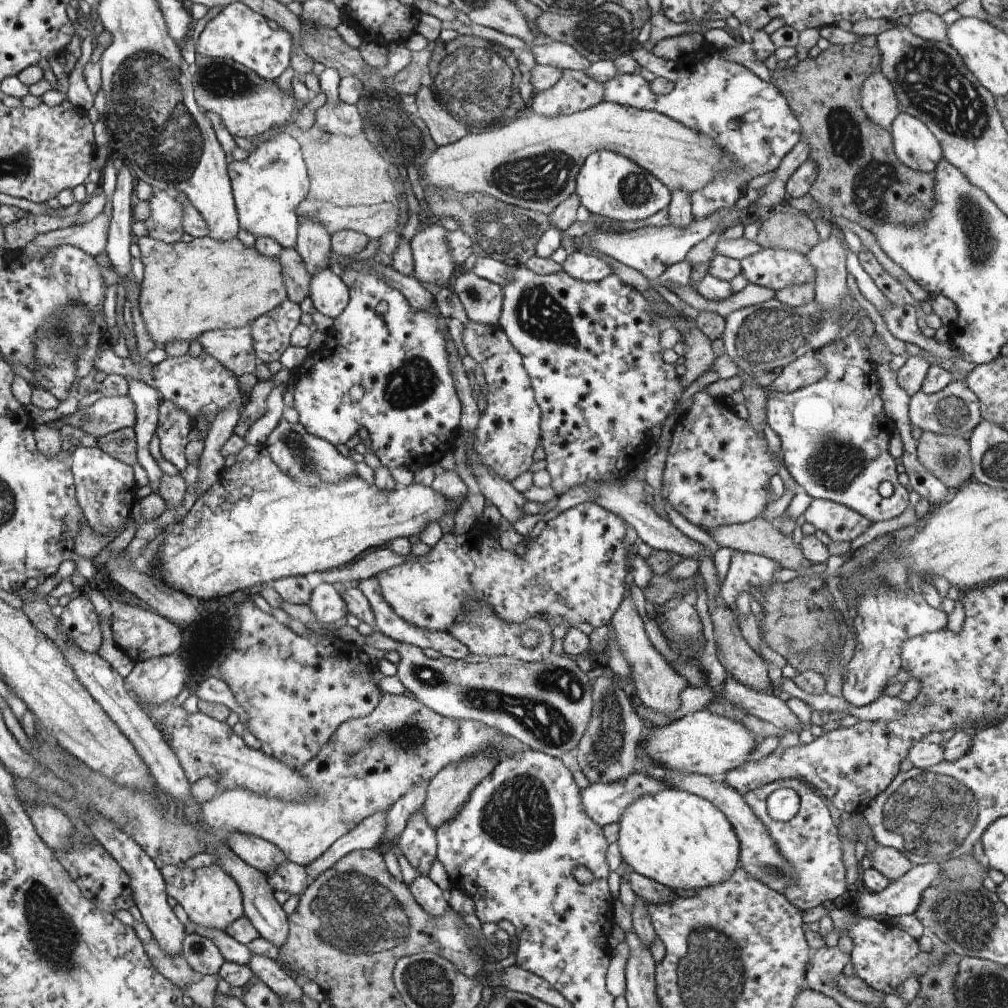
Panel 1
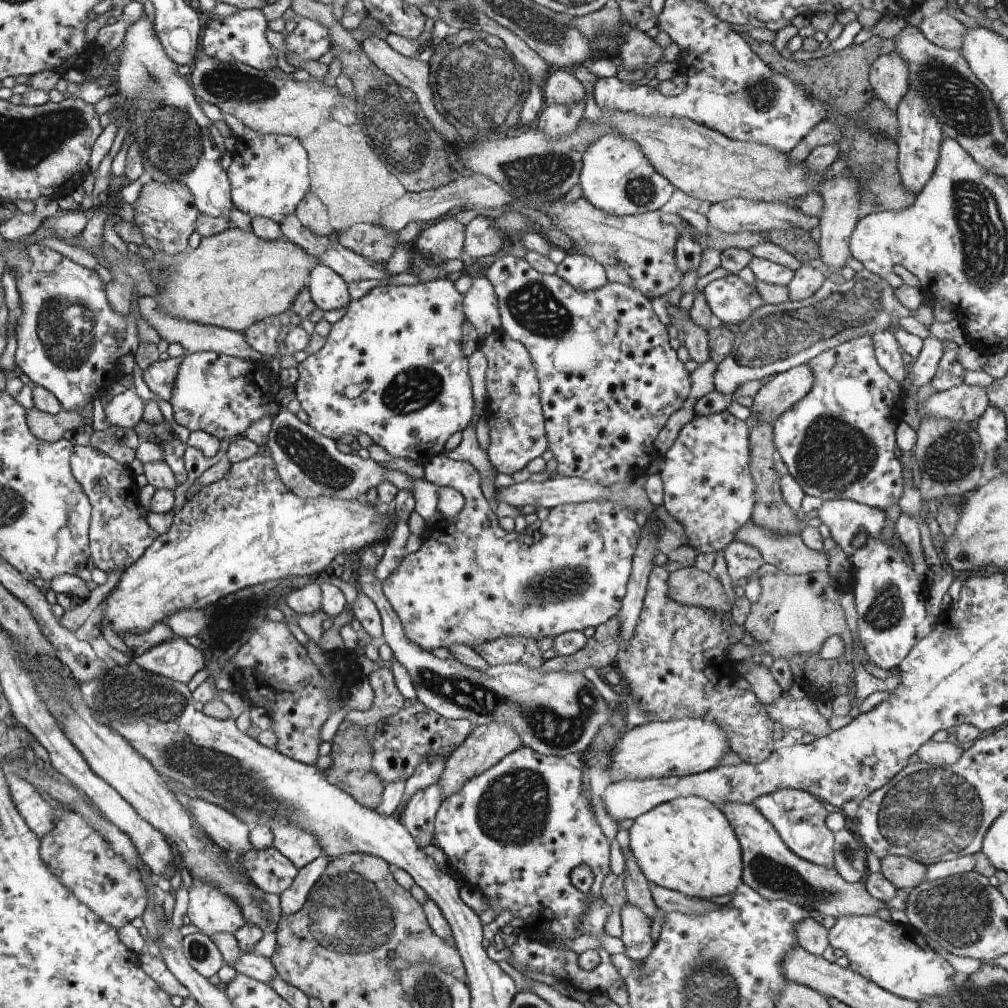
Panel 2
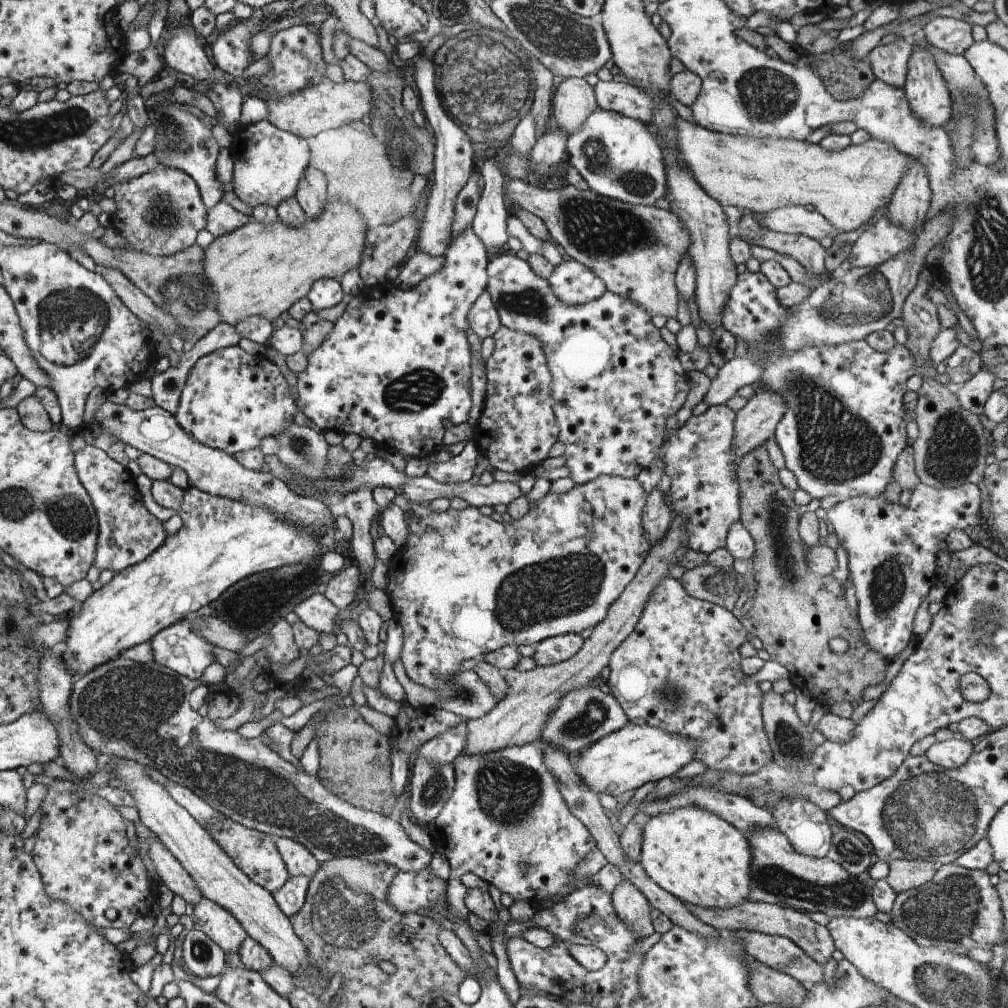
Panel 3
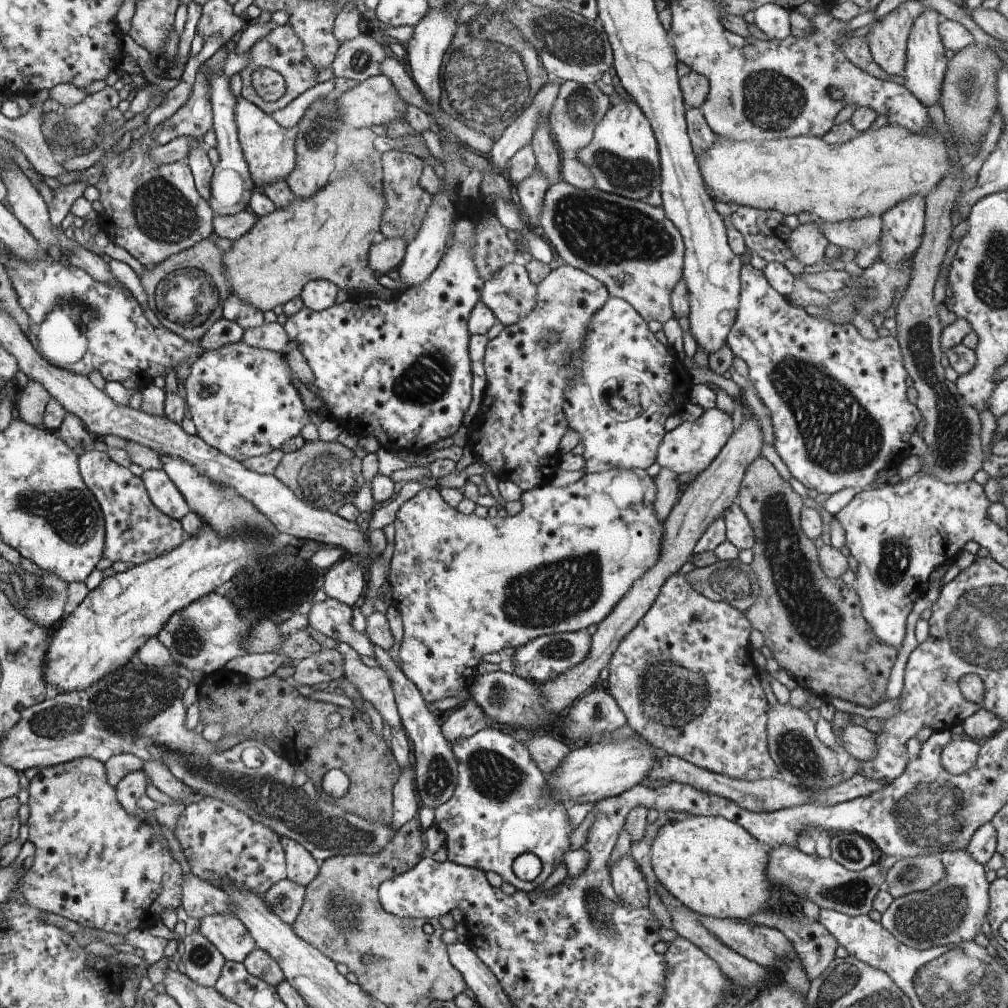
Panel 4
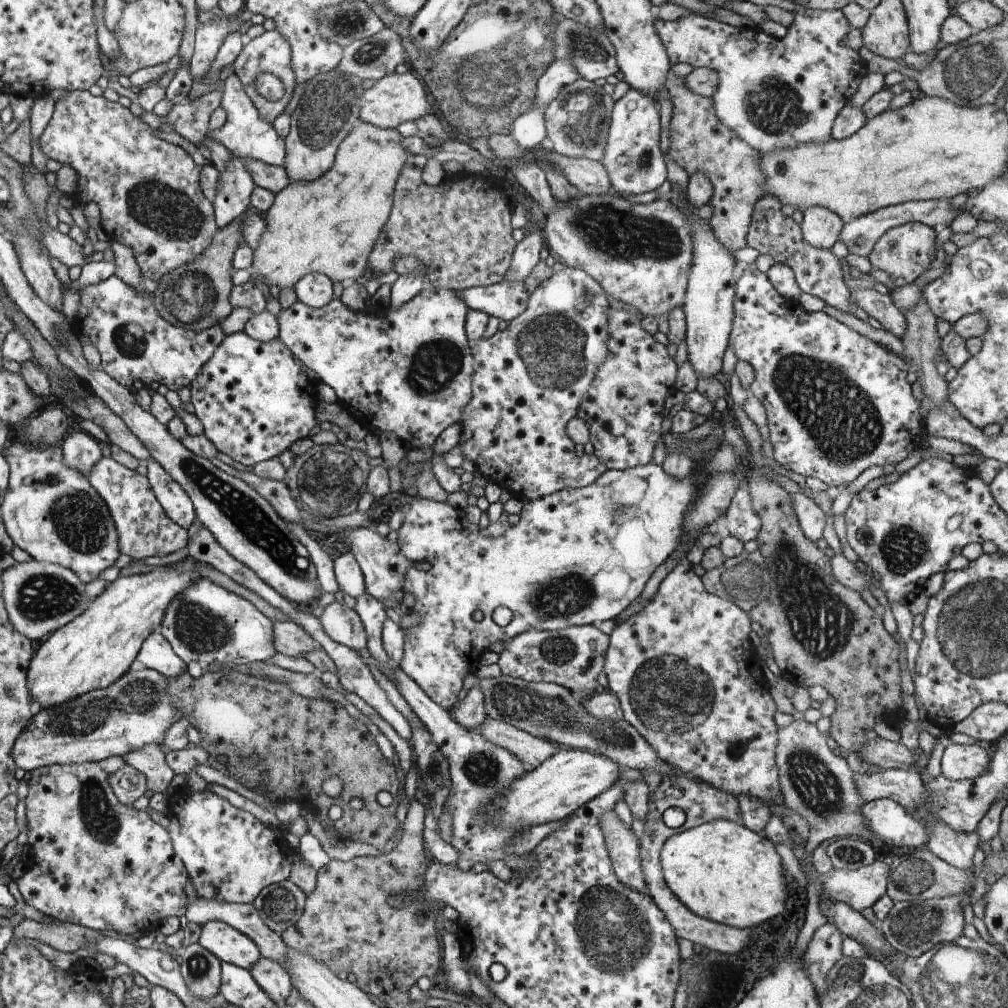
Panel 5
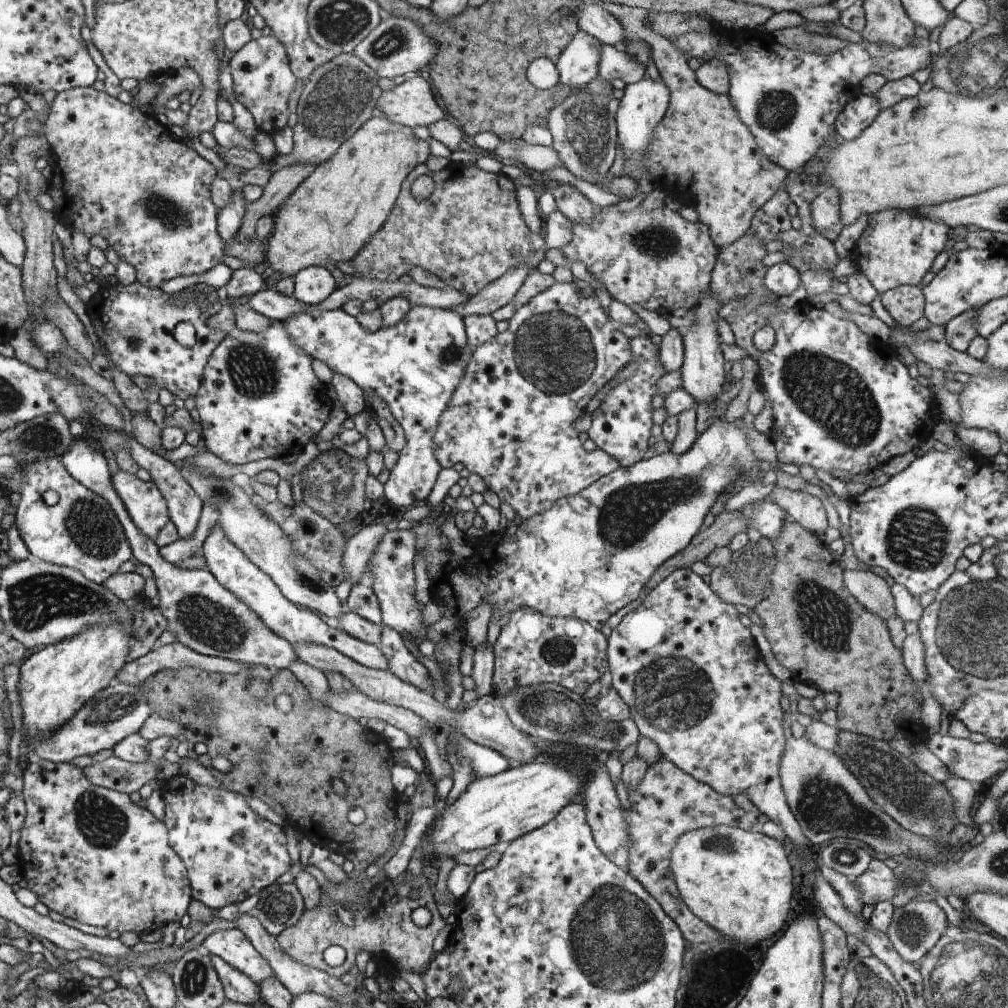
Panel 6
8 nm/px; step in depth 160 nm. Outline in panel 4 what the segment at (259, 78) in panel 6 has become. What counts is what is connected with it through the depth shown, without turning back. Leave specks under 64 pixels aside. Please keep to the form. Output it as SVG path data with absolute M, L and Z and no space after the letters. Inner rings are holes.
M287 24L285 26L277 26L274 30L270 30L264 38L258 40L251 48L250 62L248 66L244 68L239 74L242 77L242 97L249 102L254 102L254 105L258 106L260 110L268 115L277 110L280 110L288 106L295 98L300 96L308 89L314 87L319 71L314 70L312 62L306 58L304 54L304 44L302 40L296 36L294 30ZM259 68L272 68L275 72L278 72L284 78L286 84L286 91L284 96L275 102L267 102L266 100L256 100L256 92L250 88L250 76L256 72Z

